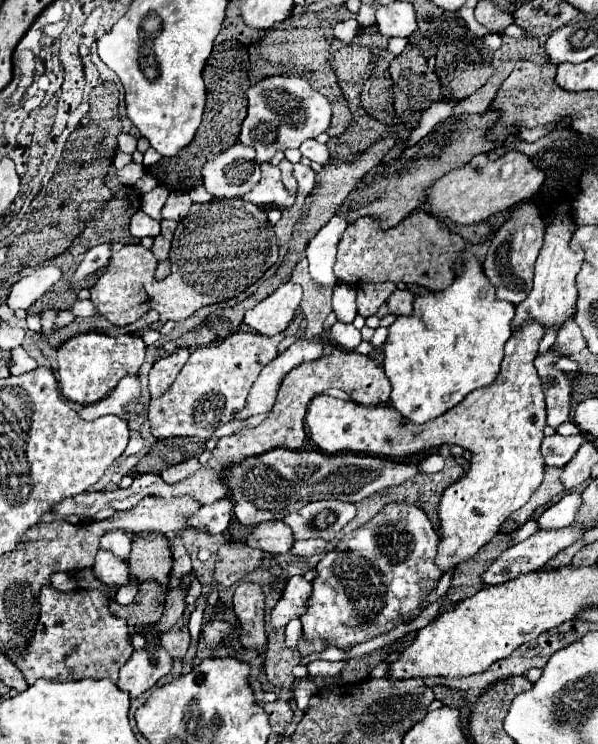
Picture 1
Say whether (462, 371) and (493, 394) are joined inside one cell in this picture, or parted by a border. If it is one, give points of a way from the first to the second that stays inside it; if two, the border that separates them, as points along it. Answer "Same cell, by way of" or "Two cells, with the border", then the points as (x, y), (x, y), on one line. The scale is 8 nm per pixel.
Two cells, with the border (448, 410), (459, 405), (460, 401), (463, 401), (472, 391), (475, 391), (477, 388), (487, 387), (496, 380), (501, 369), (504, 353)

